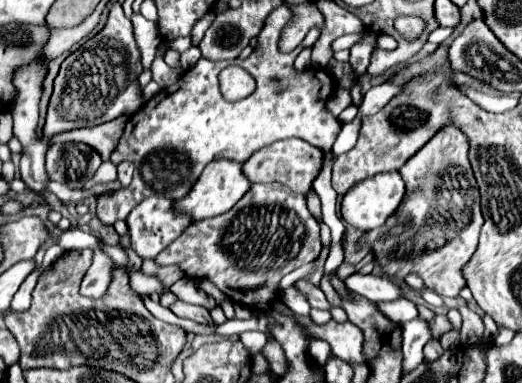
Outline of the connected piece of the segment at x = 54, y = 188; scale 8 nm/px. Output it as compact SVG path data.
M49 181L46 189L60 201L77 203L91 196L100 195L102 191L108 191L108 189L120 189L120 183L114 181L114 183L106 183L106 185L96 185L96 187L92 187L89 190L80 190L70 189L62 183Z

